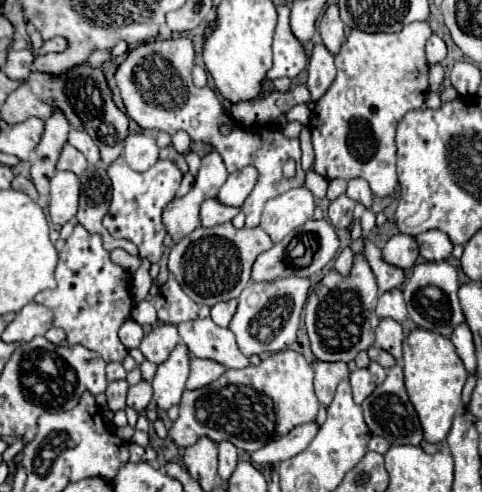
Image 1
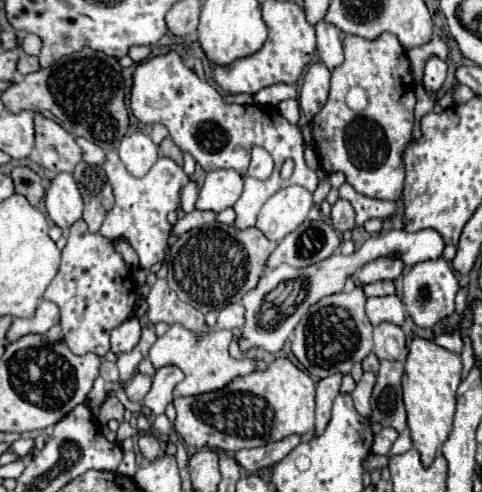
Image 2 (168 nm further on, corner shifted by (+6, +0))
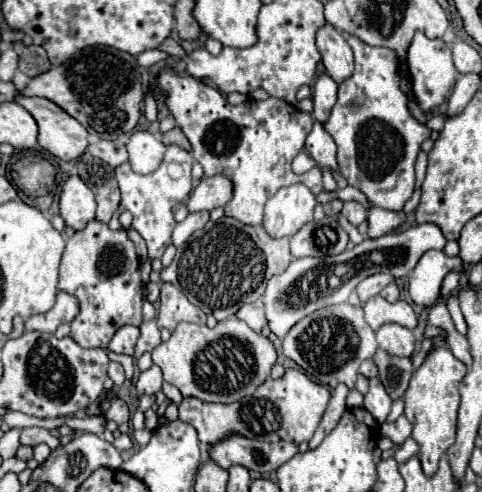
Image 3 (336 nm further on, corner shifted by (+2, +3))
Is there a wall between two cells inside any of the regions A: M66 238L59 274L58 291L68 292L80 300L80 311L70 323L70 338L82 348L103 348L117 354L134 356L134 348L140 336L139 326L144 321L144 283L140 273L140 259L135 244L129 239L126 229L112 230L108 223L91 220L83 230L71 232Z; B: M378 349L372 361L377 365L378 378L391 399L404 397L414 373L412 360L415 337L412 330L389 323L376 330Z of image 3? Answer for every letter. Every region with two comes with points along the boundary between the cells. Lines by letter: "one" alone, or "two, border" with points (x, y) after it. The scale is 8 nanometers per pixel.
A: two, border (137, 327), (132, 324), (123, 325), (112, 336), (108, 342), (107, 349)
B: two, border (378, 349), (381, 348), (391, 354), (409, 358)

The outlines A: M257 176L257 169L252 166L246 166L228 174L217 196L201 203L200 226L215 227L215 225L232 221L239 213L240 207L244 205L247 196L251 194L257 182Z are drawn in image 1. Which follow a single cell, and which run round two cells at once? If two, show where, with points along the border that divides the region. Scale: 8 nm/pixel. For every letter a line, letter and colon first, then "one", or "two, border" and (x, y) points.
A: two, border (214, 198), (223, 204), (239, 208)

